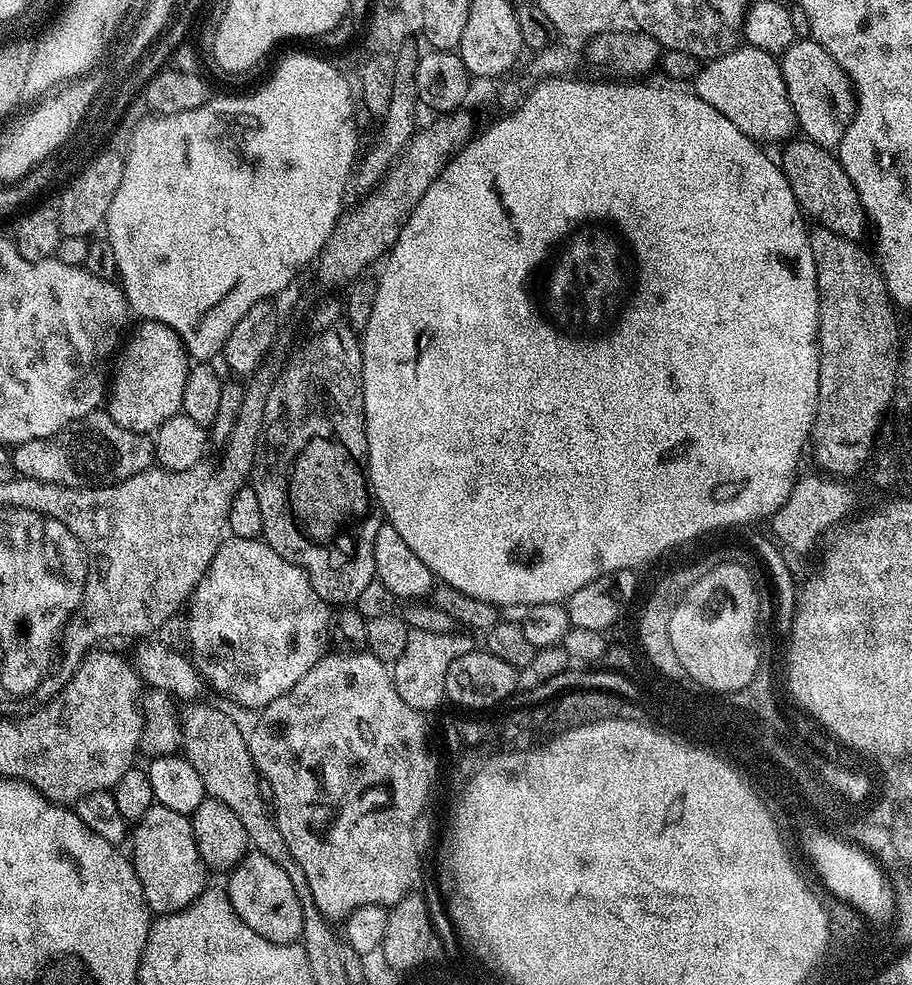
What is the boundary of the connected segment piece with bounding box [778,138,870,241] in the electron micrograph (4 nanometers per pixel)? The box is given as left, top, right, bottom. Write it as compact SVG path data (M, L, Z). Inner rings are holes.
M792 138L783 145L784 153L778 156L778 163L784 169L784 176L790 182L794 190L794 198L800 203L800 211L809 221L815 222L819 227L826 230L834 230L834 234L842 234L854 241L861 239L864 231L869 231L870 217L860 201L858 190L850 182L846 170L840 165L839 159L829 149L818 146L814 141L807 138Z

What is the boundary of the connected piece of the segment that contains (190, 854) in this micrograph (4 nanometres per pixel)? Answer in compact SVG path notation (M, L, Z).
M153 802L150 810L135 821L130 832L132 868L138 874L142 894L148 903L149 912L156 916L174 914L190 906L209 887L210 869L198 854L198 842L189 817L178 814L178 810L166 810L166 806Z

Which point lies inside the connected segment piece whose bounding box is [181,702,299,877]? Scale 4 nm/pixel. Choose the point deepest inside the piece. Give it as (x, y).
(214, 744)

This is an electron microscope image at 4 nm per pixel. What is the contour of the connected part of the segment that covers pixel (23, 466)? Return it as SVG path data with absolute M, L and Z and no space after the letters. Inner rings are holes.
M97 410L75 420L57 436L15 445L11 455L17 473L25 477L44 484L61 484L63 488L91 488L121 484L126 478L153 467L154 444L147 435L118 426L107 411Z

